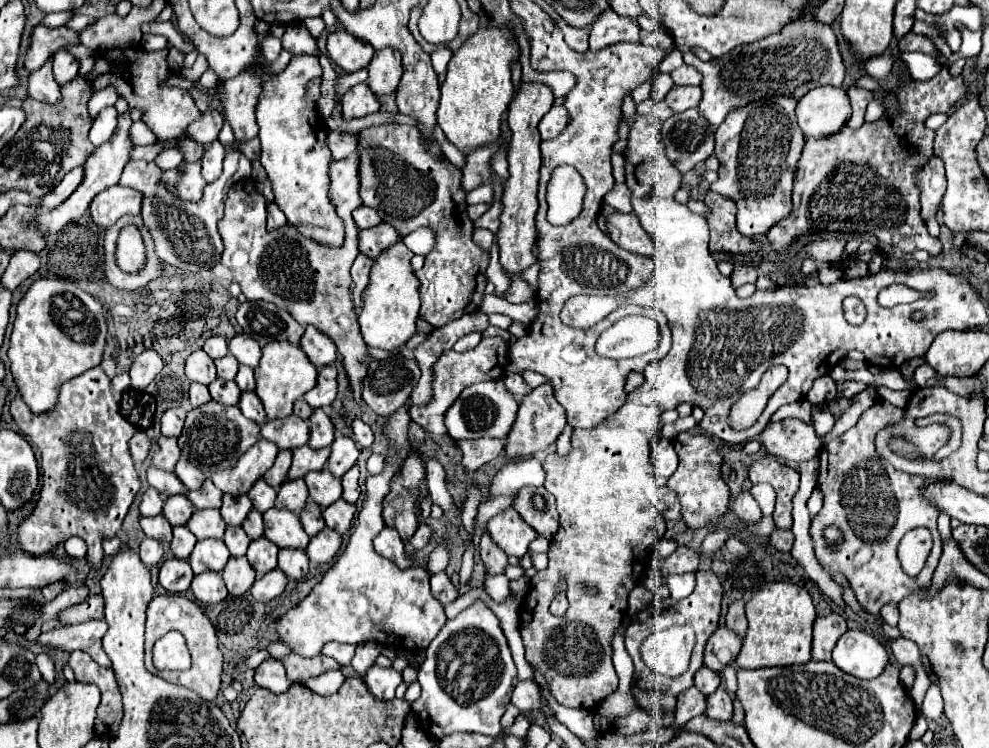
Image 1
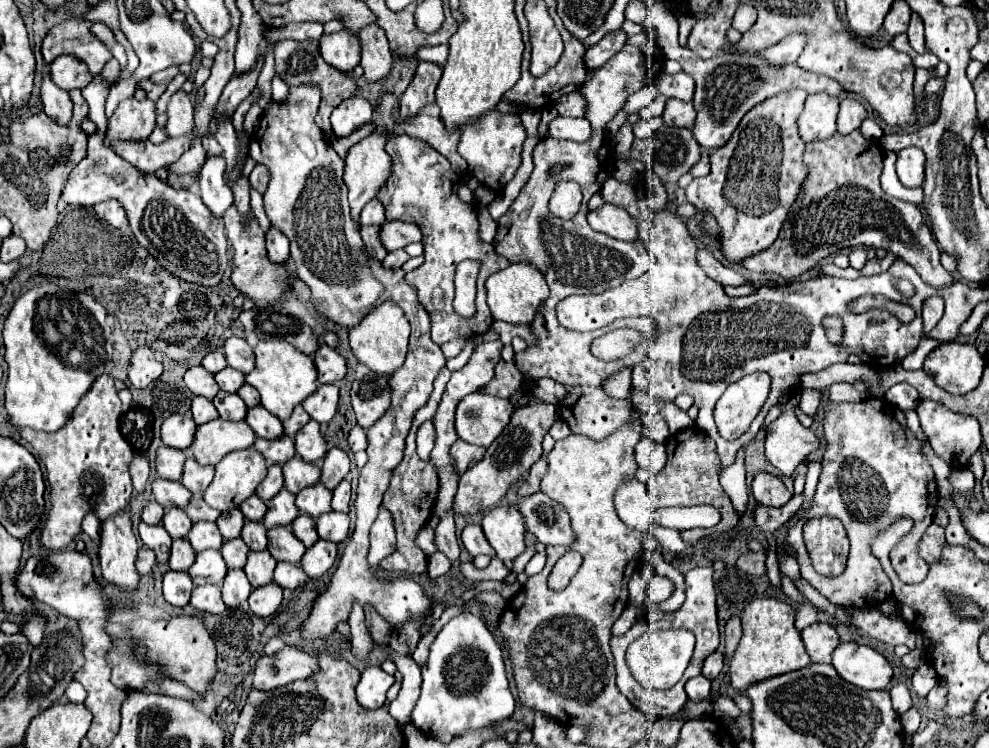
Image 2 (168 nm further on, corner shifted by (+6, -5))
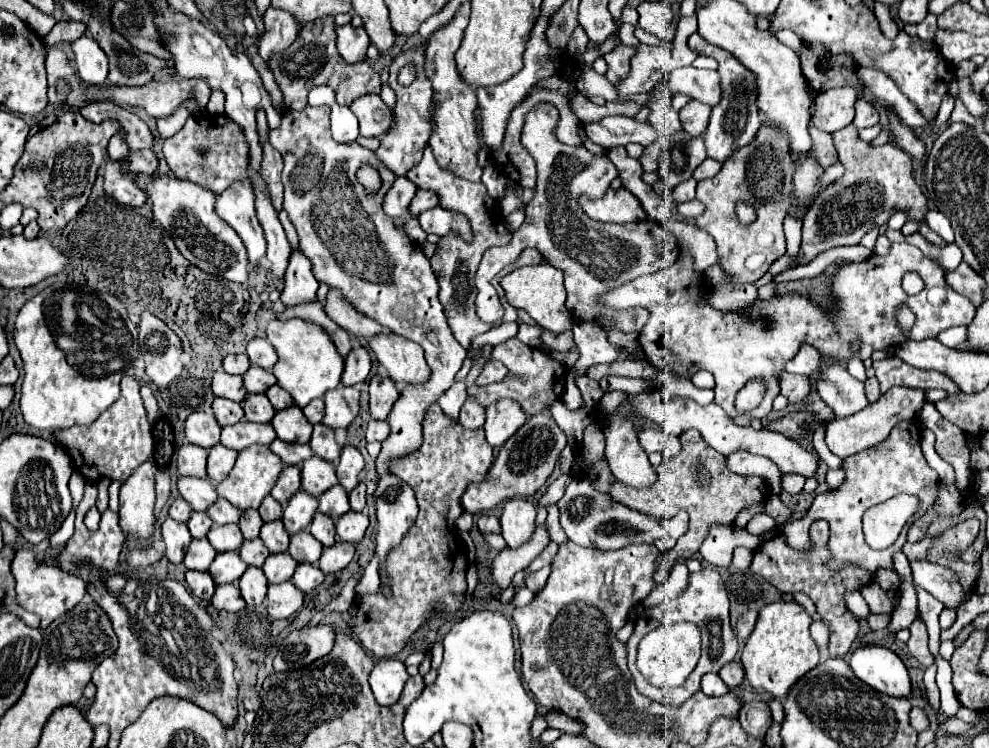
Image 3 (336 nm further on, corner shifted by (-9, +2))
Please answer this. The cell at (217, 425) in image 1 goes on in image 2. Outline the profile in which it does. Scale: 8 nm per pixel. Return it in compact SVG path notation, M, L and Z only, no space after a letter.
M212 420L210 424L202 424L196 430L196 440L188 448L200 464L218 464L222 456L232 450L250 448L256 440L256 434L246 422L228 422L228 420Z

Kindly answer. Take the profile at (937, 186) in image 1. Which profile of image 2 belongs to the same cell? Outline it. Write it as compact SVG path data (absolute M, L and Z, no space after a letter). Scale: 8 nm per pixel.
M906 148L898 152L898 162L896 162L896 172L898 178L904 186L916 188L922 186L924 180L924 152L920 148Z

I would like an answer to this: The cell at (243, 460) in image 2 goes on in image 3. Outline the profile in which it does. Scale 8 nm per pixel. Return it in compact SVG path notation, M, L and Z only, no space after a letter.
M249 445L243 451L239 451L239 457L237 457L231 473L227 475L227 479L223 479L217 485L217 495L225 497L231 505L235 505L241 511L249 509L249 507L257 509L259 503L261 503L261 499L275 485L281 469L283 469L283 461L267 445Z

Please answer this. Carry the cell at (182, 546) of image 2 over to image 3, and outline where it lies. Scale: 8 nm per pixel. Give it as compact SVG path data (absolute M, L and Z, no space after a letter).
M193 539L187 553L185 553L185 567L187 569L197 569L197 571L207 571L211 561L215 559L217 551L211 547L207 539Z

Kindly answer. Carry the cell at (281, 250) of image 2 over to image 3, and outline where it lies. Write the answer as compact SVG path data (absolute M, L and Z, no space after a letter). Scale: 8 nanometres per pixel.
M299 247L293 249L289 257L289 267L285 273L285 289L281 293L281 301L285 305L315 301L317 289L319 289L319 283L311 273L311 261L301 253Z

